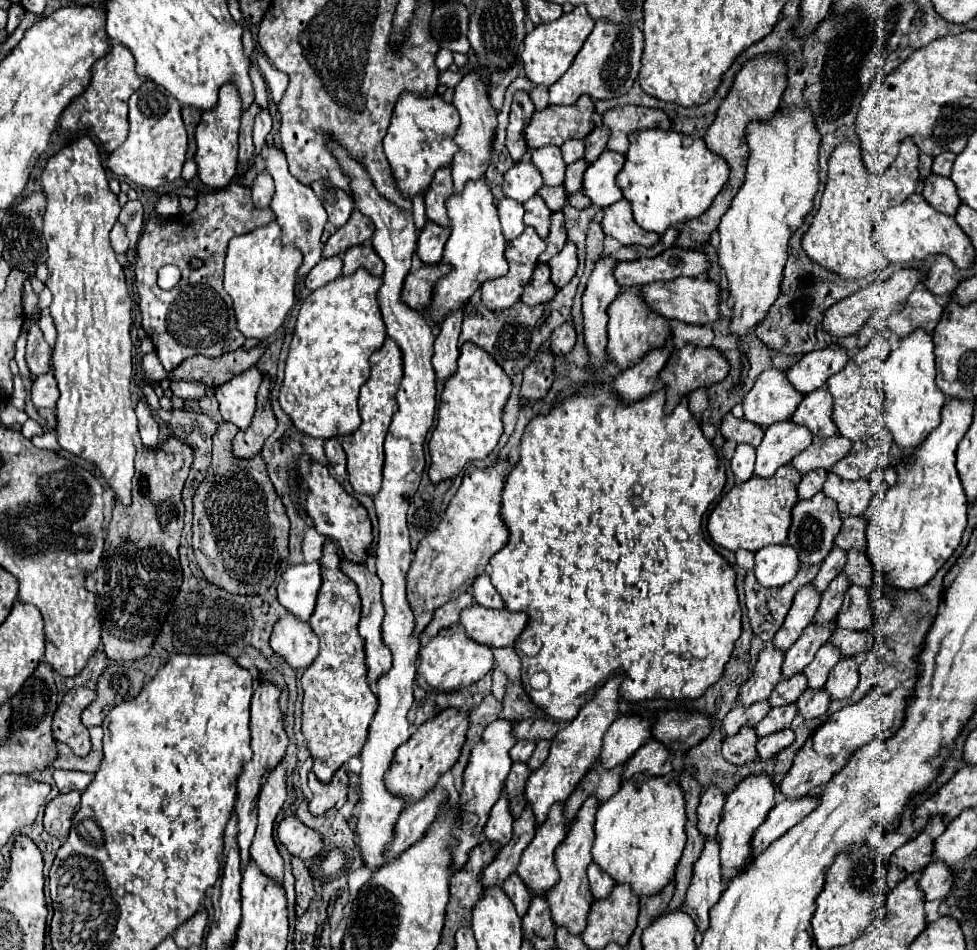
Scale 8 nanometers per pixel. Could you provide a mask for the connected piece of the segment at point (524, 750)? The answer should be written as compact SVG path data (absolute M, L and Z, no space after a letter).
M518 740L514 746L512 746L512 750L510 750L510 758L514 760L514 762L528 762L528 758L532 756L532 752L534 752L534 742L532 740Z

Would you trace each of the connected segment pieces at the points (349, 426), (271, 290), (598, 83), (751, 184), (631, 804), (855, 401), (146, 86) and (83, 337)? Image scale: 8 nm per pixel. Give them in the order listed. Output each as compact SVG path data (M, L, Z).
M356 270L352 276L340 276L330 284L314 290L302 302L290 342L290 354L286 358L284 382L278 394L278 402L292 418L294 426L312 438L340 438L352 434L362 422L358 414L358 390L370 376L370 354L376 352L386 340L386 326L376 302L380 282L382 278L376 278L366 270Z
M276 222L230 240L224 266L224 288L234 300L238 330L246 338L264 340L282 326L294 304L294 284L300 262L300 250L296 250L292 244L284 246L280 242L280 226Z
M604 18L598 20L582 50L576 54L570 70L550 86L550 104L574 104L582 94L588 94L592 100L612 100L626 94L638 76L642 46L642 30L636 24L614 24Z
M784 108L778 110L776 116L772 116L768 122L752 122L748 126L748 146L750 146L750 160L748 160L748 168L746 168L746 180L740 186L738 194L732 200L732 206L728 208L728 212L722 216L722 222L718 226L718 234L720 234L720 246L718 246L718 264L724 270L726 278L728 278L728 296L734 300L732 304L732 320L730 320L730 334L732 336L746 336L748 330L752 330L754 326L758 326L762 322L762 318L768 314L770 306L776 302L778 292L780 292L780 280L782 280L782 270L786 264L786 250L788 250L788 240L790 236L804 224L804 216L812 210L814 206L814 194L818 190L818 146L820 146L820 134L812 122L812 114L804 108Z
M648 740L624 764L622 780L630 780L636 774L650 778L634 778L632 782L624 782L614 798L604 802L596 812L592 860L616 884L628 884L636 896L658 894L664 886L668 886L668 882L672 882L676 864L686 844L684 794L678 782L668 784L670 778L666 774L670 774L670 770L672 752L656 740Z
M876 334L866 348L860 348L854 358L848 360L842 372L834 374L826 386L834 398L832 422L836 424L840 436L852 442L852 448L844 460L840 460L830 472L842 476L844 480L860 480L868 478L870 472L888 464L888 452L892 448L892 436L886 426L880 422L882 406L884 406L884 390L880 380L880 366L890 356L890 344L882 334Z
M146 80L138 92L134 92L128 100L128 122L130 132L122 146L110 152L106 160L106 168L122 178L132 180L138 186L158 188L162 184L174 182L180 178L184 160L186 160L186 128L180 116L178 102L158 84Z
M82 136L76 142L64 146L52 156L42 172L42 187L46 194L46 214L43 216L43 235L48 248L48 280L46 286L52 292L50 316L56 326L56 344L50 354L52 374L56 378L60 398L56 404L56 436L62 450L88 460L106 480L114 492L114 500L128 506L130 480L134 476L134 434L138 432L138 420L132 406L130 382L132 382L132 300L126 288L126 276L110 246L110 230L118 220L120 204L108 188L106 170L102 168L96 144Z

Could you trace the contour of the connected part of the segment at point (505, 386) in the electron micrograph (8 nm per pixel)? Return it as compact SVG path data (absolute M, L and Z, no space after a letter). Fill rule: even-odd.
M464 342L460 348L458 370L444 384L438 406L438 424L428 442L432 466L430 480L436 484L454 478L468 462L486 458L502 436L502 408L510 396L510 378L496 364L496 360L480 346Z

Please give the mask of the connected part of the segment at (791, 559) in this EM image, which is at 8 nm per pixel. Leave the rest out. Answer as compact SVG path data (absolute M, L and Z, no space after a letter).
M788 544L766 546L754 554L754 576L764 588L780 588L790 582L798 568L798 554Z

